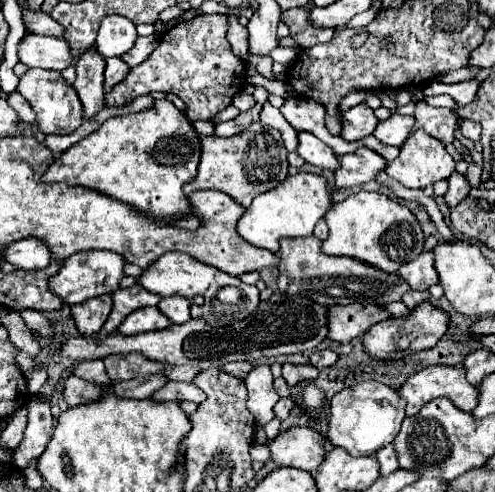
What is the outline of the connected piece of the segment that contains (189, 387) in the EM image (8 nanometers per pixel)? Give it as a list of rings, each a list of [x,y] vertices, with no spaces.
[[[167,382],[151,398],[161,400],[161,402],[163,400],[191,400],[195,404],[201,404],[203,400],[207,400],[203,390],[199,390],[195,384],[185,384],[185,382]]]

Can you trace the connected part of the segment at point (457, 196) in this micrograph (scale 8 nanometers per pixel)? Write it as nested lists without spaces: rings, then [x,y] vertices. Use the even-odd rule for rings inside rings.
[[[453,172],[451,178],[449,178],[449,190],[445,194],[445,200],[451,208],[455,208],[459,202],[463,202],[467,198],[467,194],[471,192],[471,186],[465,178],[465,174],[459,174],[459,172]]]

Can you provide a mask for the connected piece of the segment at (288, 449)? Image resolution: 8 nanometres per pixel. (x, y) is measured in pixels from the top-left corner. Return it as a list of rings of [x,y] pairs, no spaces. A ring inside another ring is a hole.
[[[297,426],[281,432],[277,438],[267,442],[267,448],[271,460],[281,468],[291,466],[299,470],[313,470],[325,456],[319,432],[307,426]]]

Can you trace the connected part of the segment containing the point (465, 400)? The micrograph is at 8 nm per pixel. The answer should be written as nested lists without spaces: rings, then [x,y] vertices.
[[[427,366],[409,376],[399,396],[407,400],[407,416],[415,416],[425,402],[439,396],[449,398],[463,412],[477,406],[477,388],[465,380],[463,366]]]

